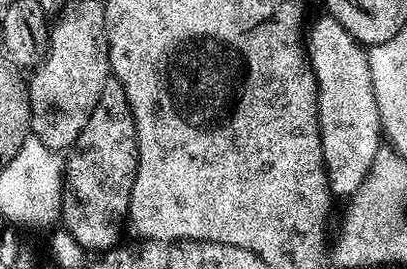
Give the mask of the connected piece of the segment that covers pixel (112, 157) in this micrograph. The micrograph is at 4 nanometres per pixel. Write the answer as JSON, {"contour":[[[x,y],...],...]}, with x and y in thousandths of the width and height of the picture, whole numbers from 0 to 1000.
{"contour":[[[273,283],[246,338],[246,372],[236,401],[226,401],[226,431],[216,431],[216,461],[206,461],[206,491],[187,506],[157,602],[147,825],[206,926],[243,914],[243,933],[258,937],[292,896],[290,851],[297,840],[302,851],[319,788],[337,621],[339,509],[324,401],[305,312]]]}

